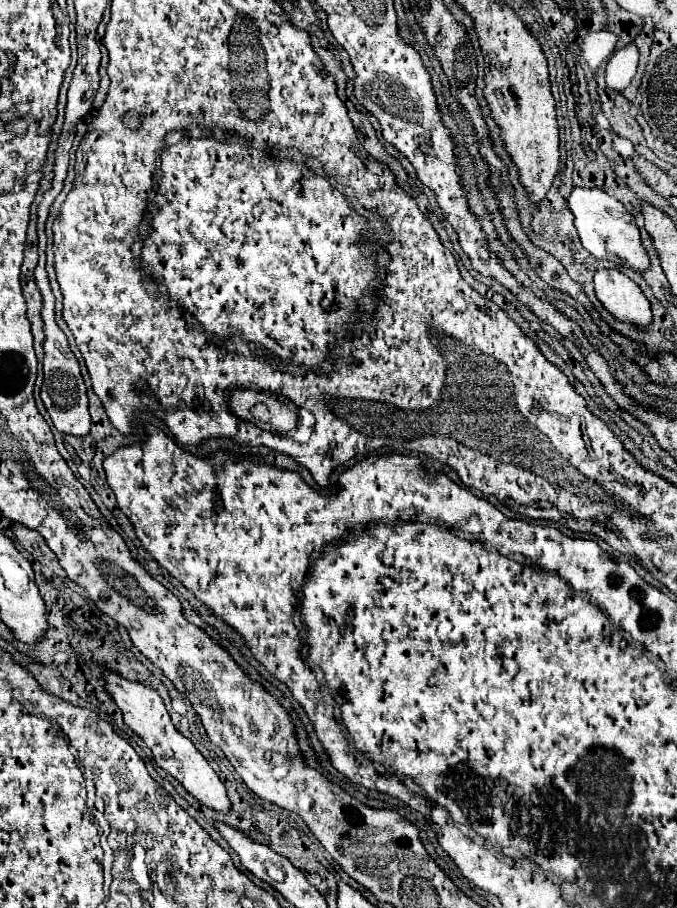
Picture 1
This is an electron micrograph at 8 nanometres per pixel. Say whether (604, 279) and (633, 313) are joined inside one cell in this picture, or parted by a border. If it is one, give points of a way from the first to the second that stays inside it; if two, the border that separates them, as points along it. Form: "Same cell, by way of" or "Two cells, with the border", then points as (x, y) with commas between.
Same cell, by way of (619, 294)

